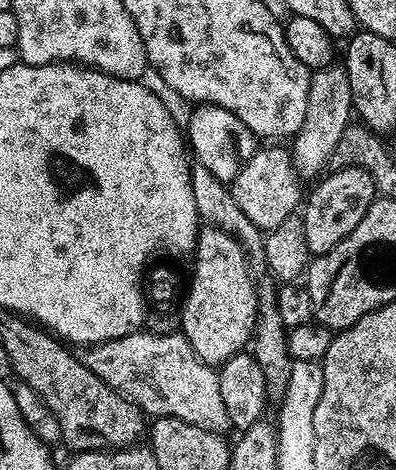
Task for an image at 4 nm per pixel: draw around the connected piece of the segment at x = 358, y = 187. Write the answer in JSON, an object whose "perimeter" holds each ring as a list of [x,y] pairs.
{"perimeter":[[[361,168],[331,170],[315,184],[315,191],[306,195],[301,217],[305,224],[305,244],[309,244],[309,252],[313,256],[318,256],[337,248],[337,244],[341,244],[341,240],[345,240],[345,236],[349,236],[349,232],[361,224],[361,216],[365,216],[375,201],[377,191],[373,176]]]}

